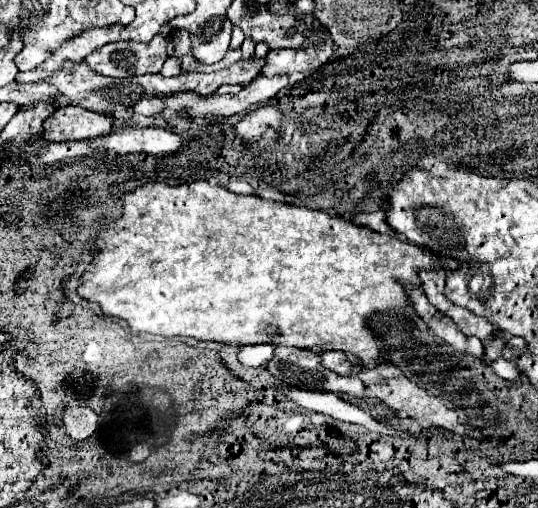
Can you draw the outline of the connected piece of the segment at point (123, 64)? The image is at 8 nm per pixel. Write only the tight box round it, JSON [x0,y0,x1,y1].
[86,34,166,78]

